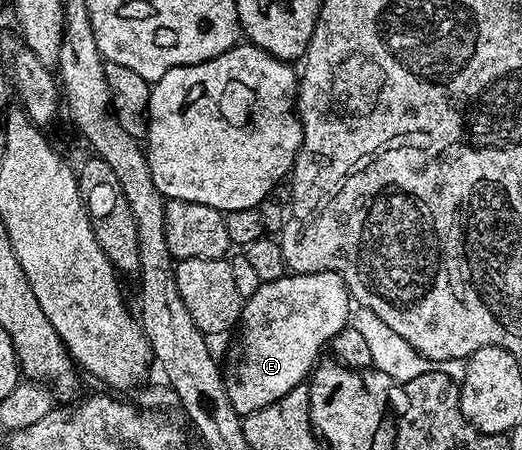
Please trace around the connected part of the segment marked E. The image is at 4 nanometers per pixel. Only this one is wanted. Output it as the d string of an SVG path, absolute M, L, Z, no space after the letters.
M320 271L319 273L309 273L307 275L287 273L282 279L277 279L274 283L262 283L250 299L244 300L241 308L241 322L239 324L241 336L237 339L237 352L234 353L233 360L227 365L224 364L223 367L225 392L231 401L231 405L237 411L238 416L244 417L255 413L259 409L263 409L267 405L271 405L275 401L287 397L287 393L291 393L291 389L302 386L310 378L314 368L318 366L319 360L322 358L322 356L320 357L321 350L324 347L326 350L330 346L331 340L350 322L351 310L349 311L349 307L351 308L351 296L349 290L345 287L345 278L333 271Z

